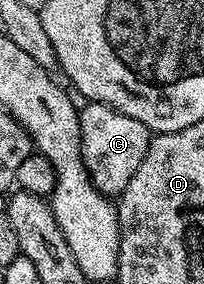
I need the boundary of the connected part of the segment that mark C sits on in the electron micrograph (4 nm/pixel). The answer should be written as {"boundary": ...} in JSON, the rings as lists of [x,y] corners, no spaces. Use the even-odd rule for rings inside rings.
{"boundary":[[[83,103],[78,117],[82,160],[90,172],[90,183],[96,185],[108,197],[121,196],[128,182],[132,182],[132,174],[136,174],[140,162],[144,162],[144,154],[148,154],[152,139],[150,129],[136,122],[136,118],[128,118],[128,114],[120,114],[120,110],[107,104]]]}

